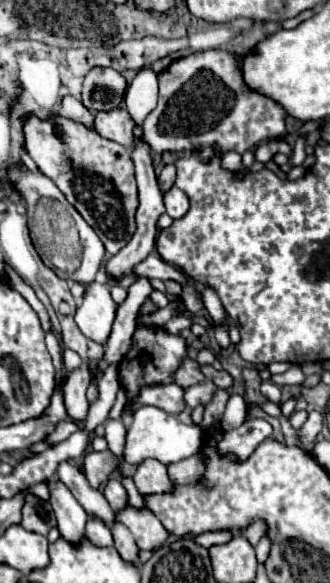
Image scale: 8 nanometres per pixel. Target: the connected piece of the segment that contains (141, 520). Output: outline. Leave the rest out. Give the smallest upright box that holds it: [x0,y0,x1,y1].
[119,507,169,551]

